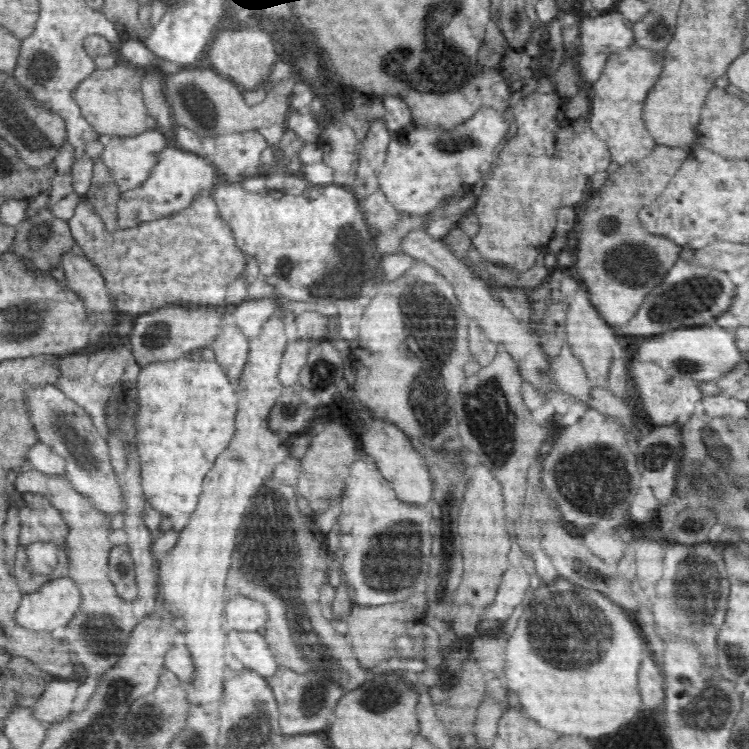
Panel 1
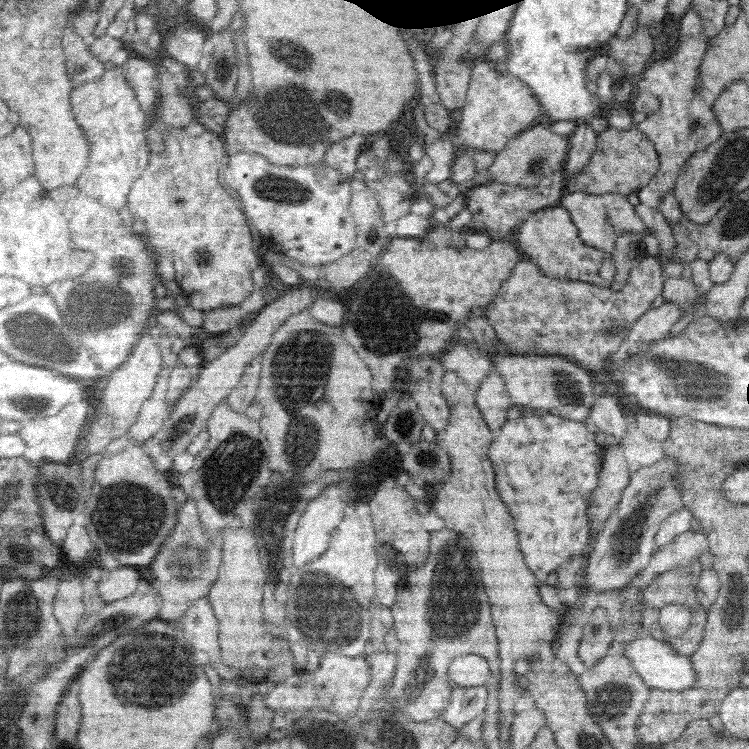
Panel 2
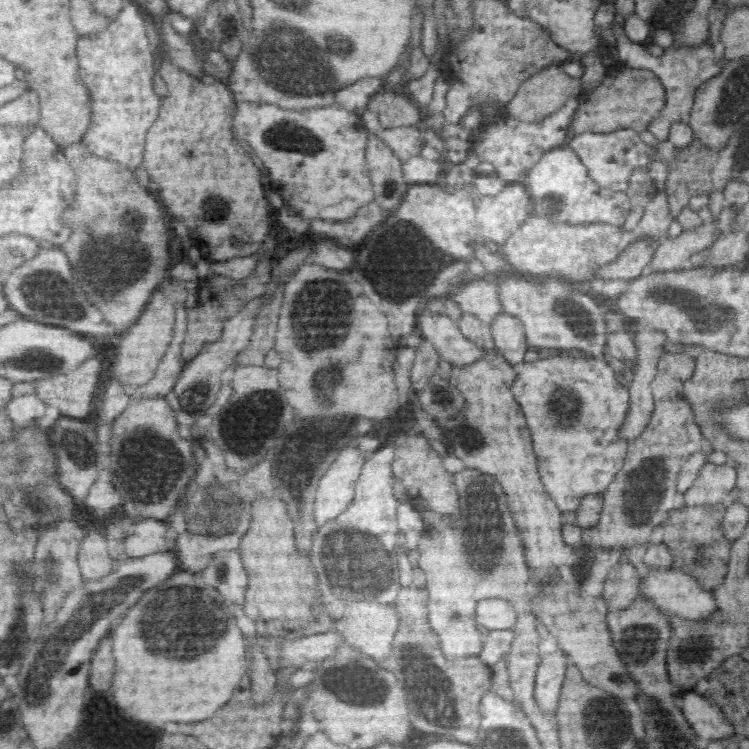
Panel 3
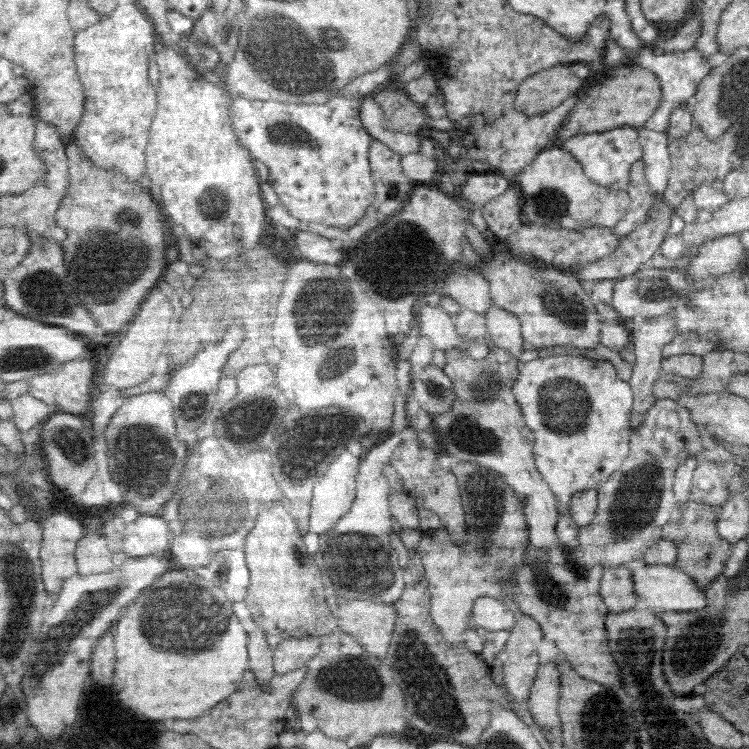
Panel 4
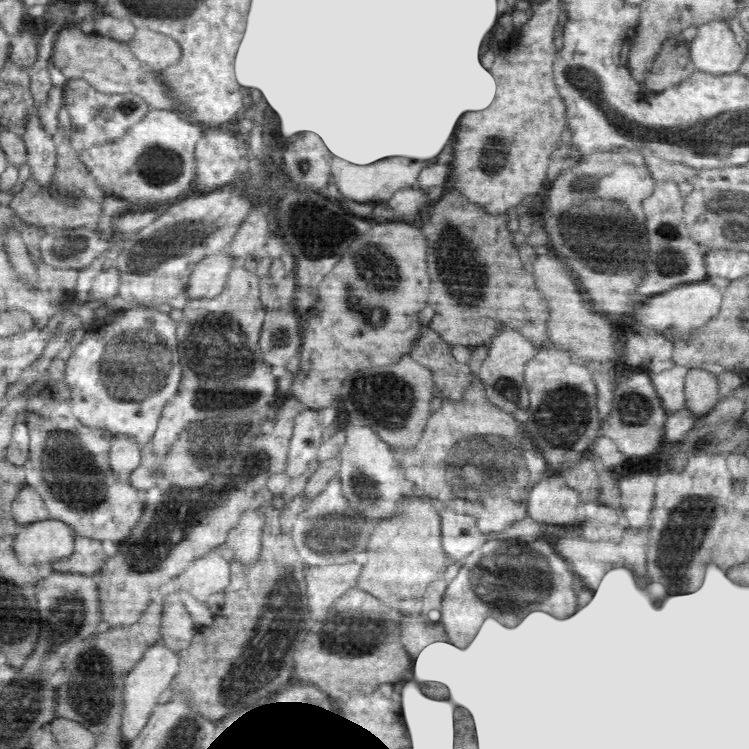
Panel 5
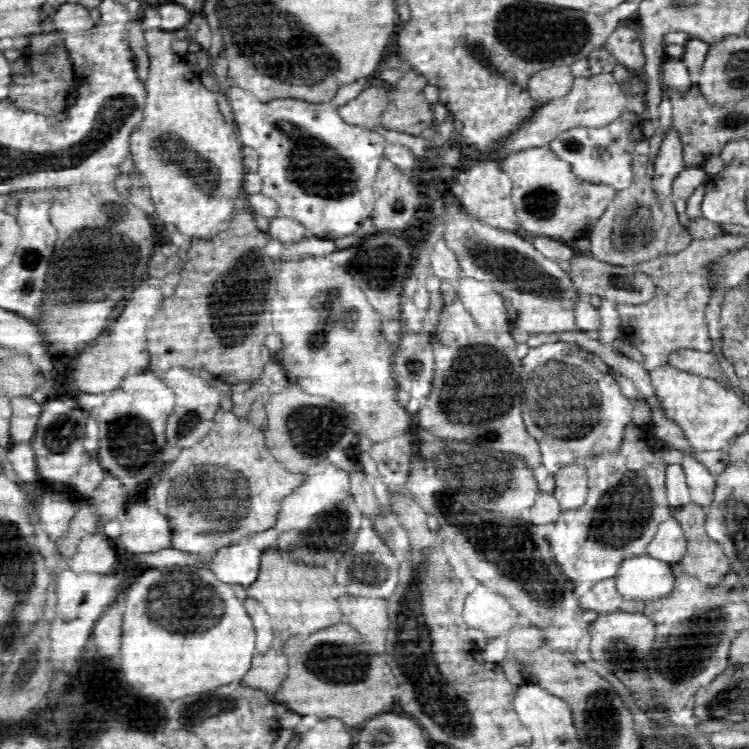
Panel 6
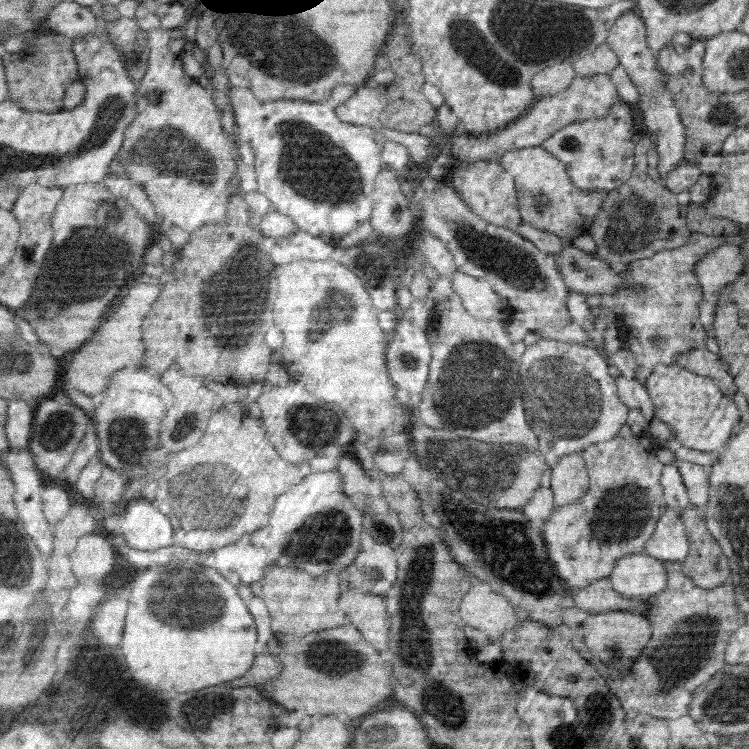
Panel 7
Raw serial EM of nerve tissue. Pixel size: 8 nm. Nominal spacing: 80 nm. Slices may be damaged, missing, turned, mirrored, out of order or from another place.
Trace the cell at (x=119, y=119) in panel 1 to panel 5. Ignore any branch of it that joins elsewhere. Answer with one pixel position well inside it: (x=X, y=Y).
(x=106, y=64)

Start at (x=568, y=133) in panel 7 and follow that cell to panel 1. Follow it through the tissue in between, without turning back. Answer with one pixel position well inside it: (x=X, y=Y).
(x=129, y=160)

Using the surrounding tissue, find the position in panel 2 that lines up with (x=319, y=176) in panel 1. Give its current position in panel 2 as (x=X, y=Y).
(x=415, y=230)

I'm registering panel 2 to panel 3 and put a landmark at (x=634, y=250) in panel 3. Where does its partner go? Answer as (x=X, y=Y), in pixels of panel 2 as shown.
(x=617, y=311)

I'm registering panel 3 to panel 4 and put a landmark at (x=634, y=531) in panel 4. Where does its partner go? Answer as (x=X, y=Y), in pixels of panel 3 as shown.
(x=634, y=531)

